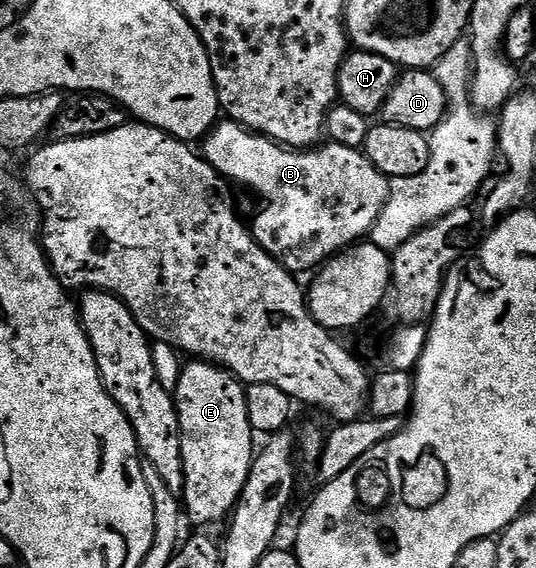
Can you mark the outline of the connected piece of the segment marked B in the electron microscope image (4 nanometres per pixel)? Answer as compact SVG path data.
M228 119L218 120L205 134L203 144L204 159L218 175L229 183L238 181L261 200L261 210L253 225L251 221L252 235L261 244L263 251L271 254L288 273L294 275L302 275L308 269L316 270L338 251L344 251L350 245L368 238L389 198L390 178L384 177L360 149L332 143L321 143L307 149L291 149L260 133L249 132L240 121Z

